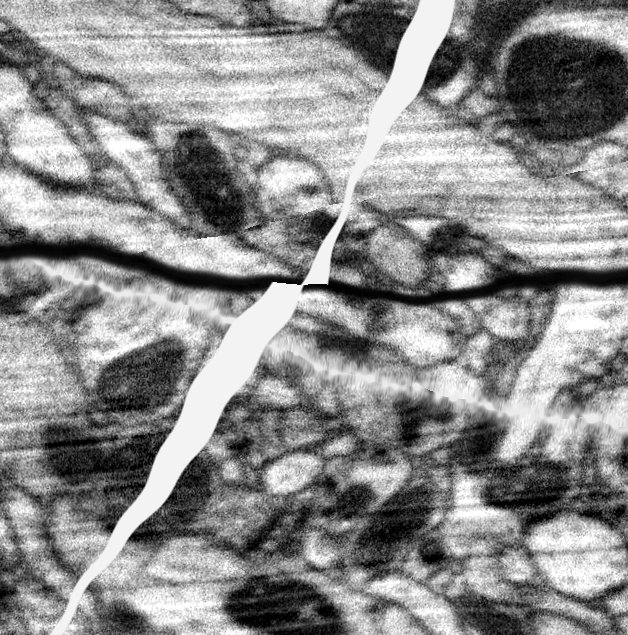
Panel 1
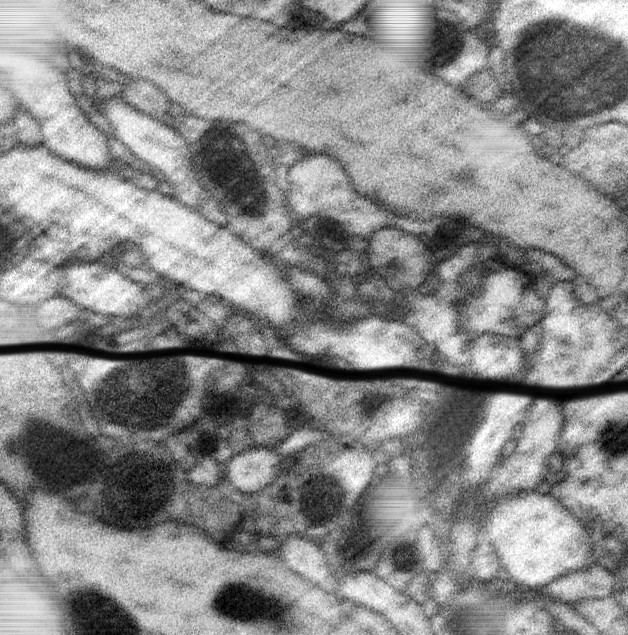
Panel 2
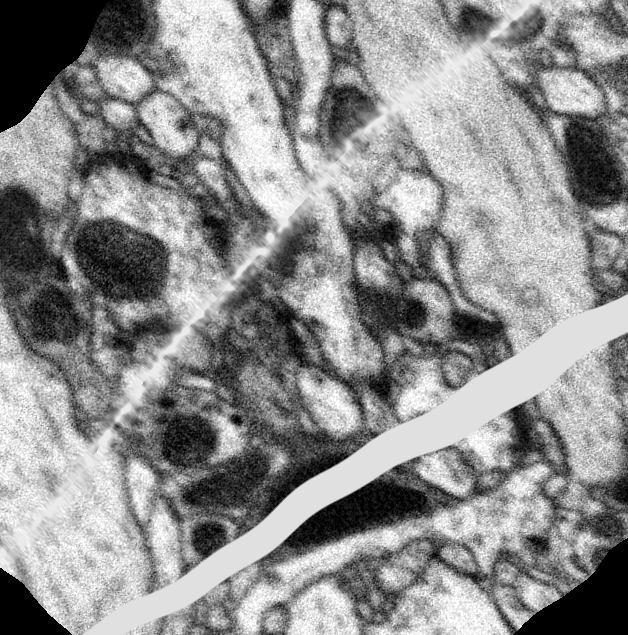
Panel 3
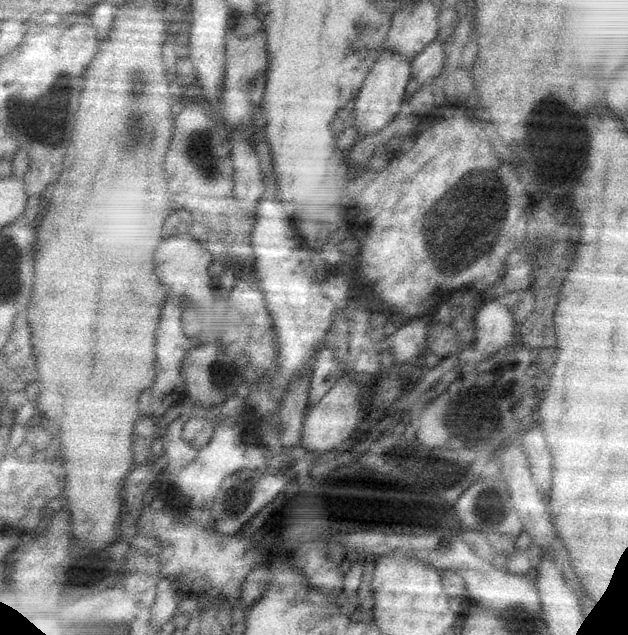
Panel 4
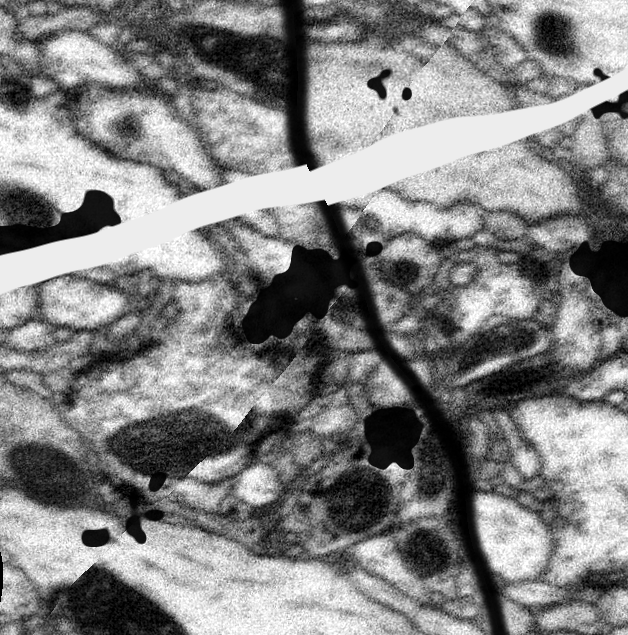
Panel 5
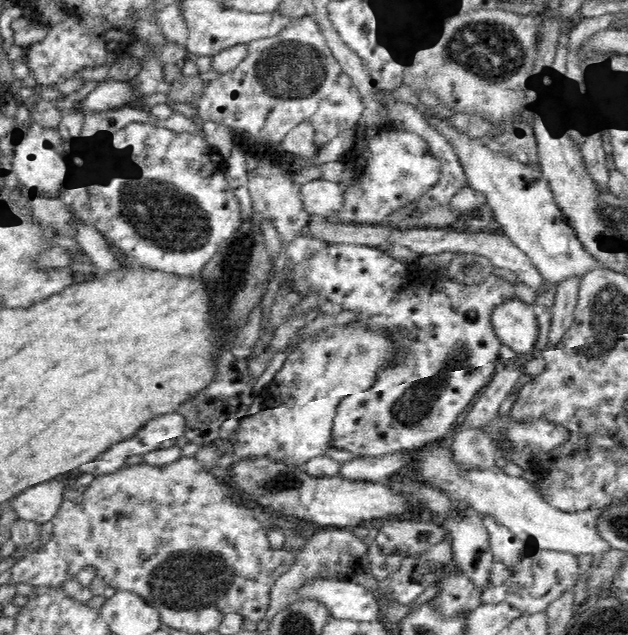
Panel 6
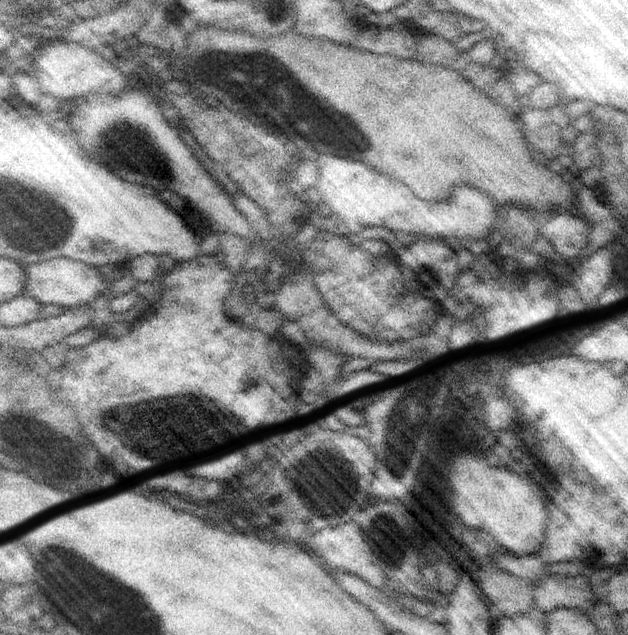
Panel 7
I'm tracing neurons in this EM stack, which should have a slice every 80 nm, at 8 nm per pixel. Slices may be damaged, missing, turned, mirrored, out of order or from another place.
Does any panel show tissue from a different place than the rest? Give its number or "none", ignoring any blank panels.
6

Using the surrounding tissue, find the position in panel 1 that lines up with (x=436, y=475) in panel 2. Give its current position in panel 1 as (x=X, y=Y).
(x=469, y=479)

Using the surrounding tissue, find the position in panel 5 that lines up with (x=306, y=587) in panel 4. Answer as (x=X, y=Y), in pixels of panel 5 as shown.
(x=547, y=445)

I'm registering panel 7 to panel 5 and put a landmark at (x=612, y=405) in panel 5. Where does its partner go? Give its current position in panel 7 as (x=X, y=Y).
(x=609, y=372)

